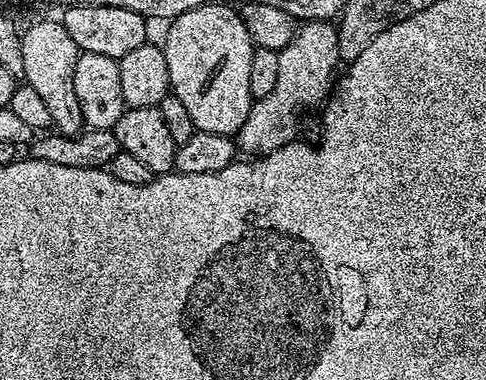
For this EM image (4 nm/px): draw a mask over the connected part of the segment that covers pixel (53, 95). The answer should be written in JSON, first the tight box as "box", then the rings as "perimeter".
{"box":[21,19,84,135],"perimeter":[[[43,19],[32,25],[28,31],[22,32],[21,45],[24,58],[24,75],[26,86],[37,89],[37,93],[45,100],[51,114],[52,124],[60,135],[77,135],[84,130],[80,102],[74,95],[74,66],[77,65],[80,49],[65,33],[62,22]]]}

